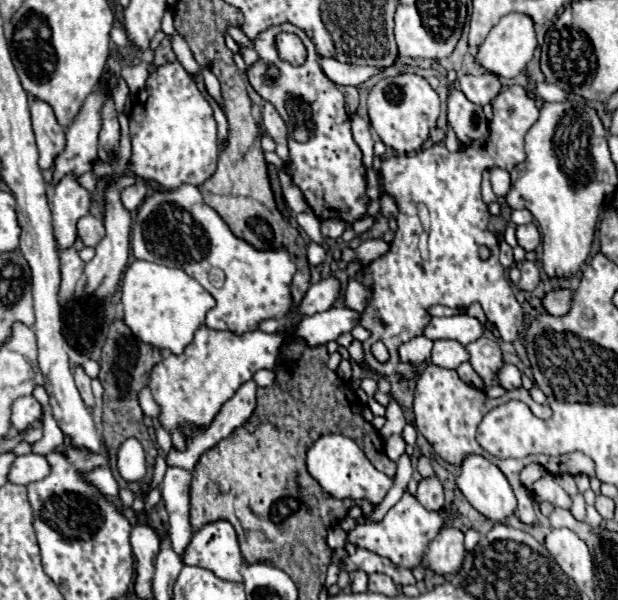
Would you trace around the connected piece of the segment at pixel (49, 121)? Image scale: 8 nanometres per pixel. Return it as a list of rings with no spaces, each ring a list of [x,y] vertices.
[[[40,100],[30,102],[30,114],[32,114],[32,128],[36,134],[36,146],[40,152],[38,164],[42,170],[52,170],[54,158],[66,146],[64,128],[60,128],[52,108],[48,108],[48,104]]]

